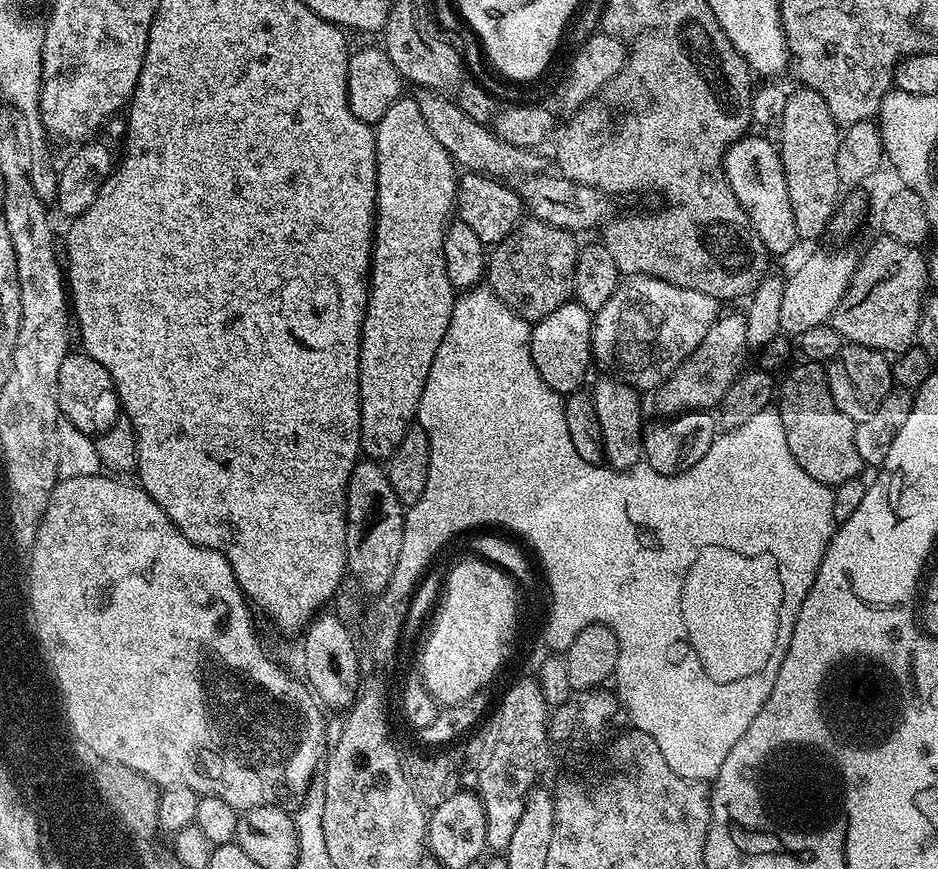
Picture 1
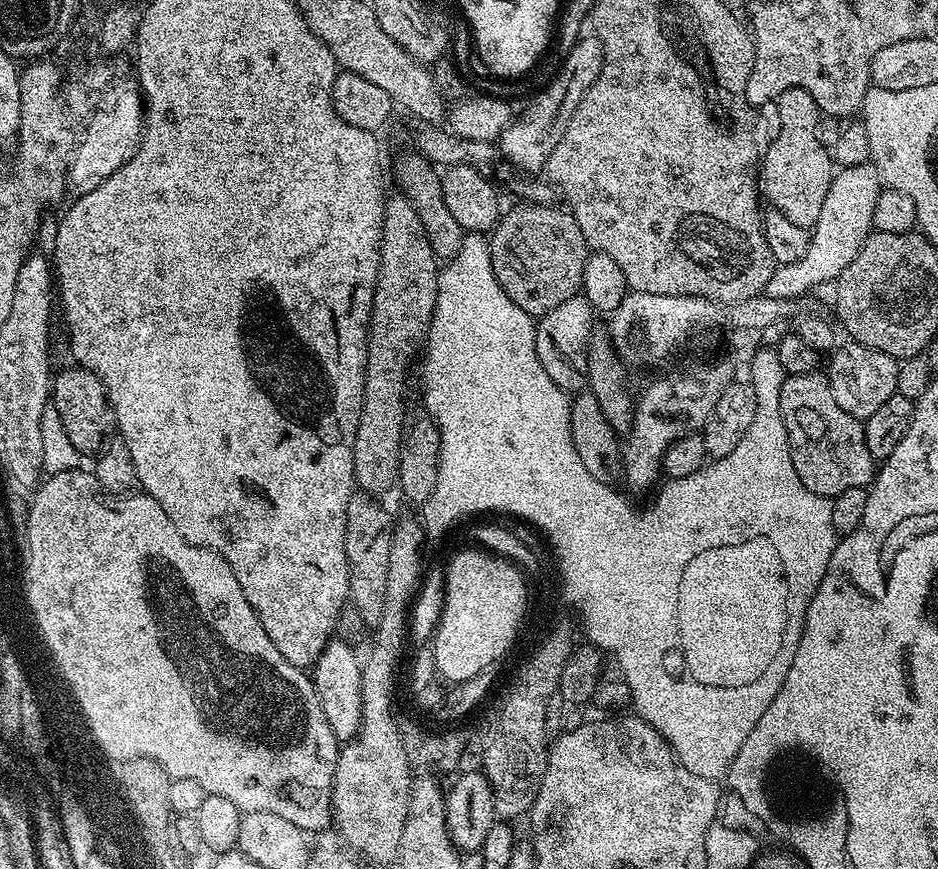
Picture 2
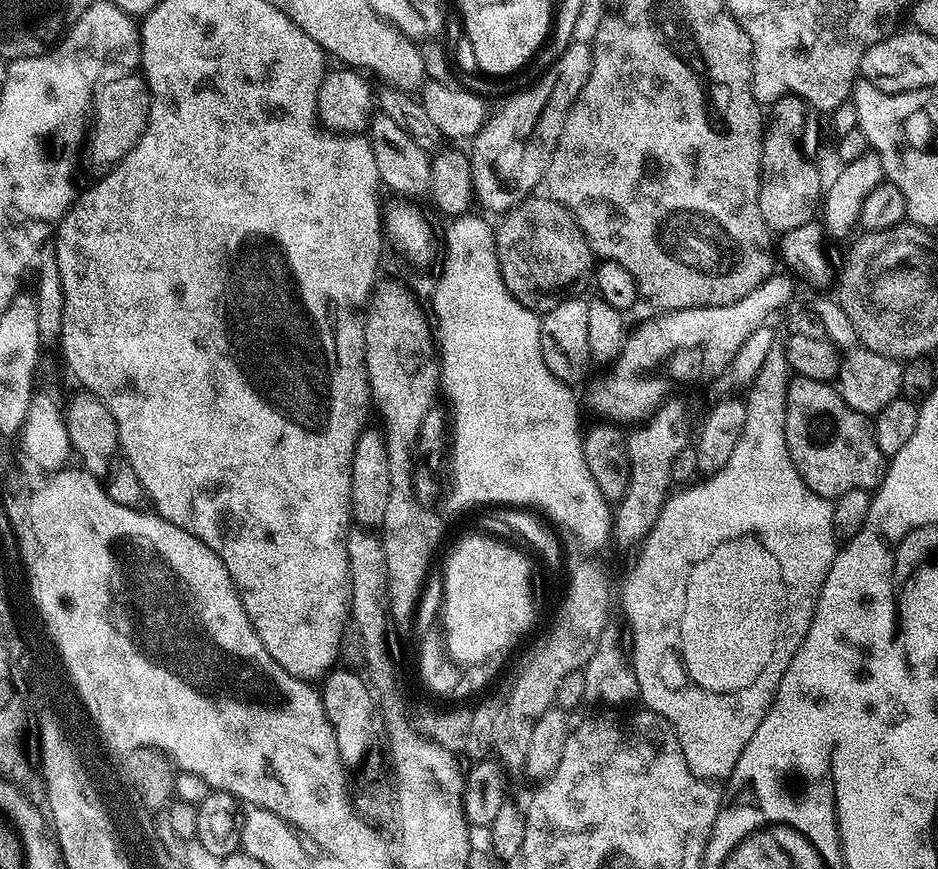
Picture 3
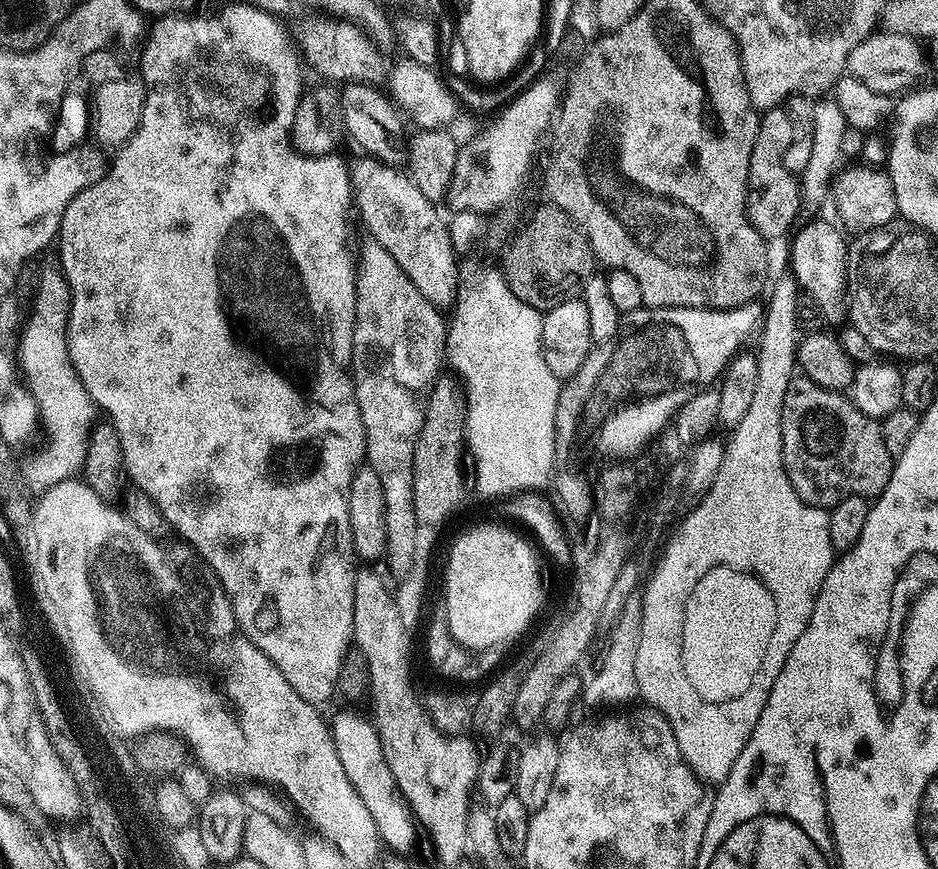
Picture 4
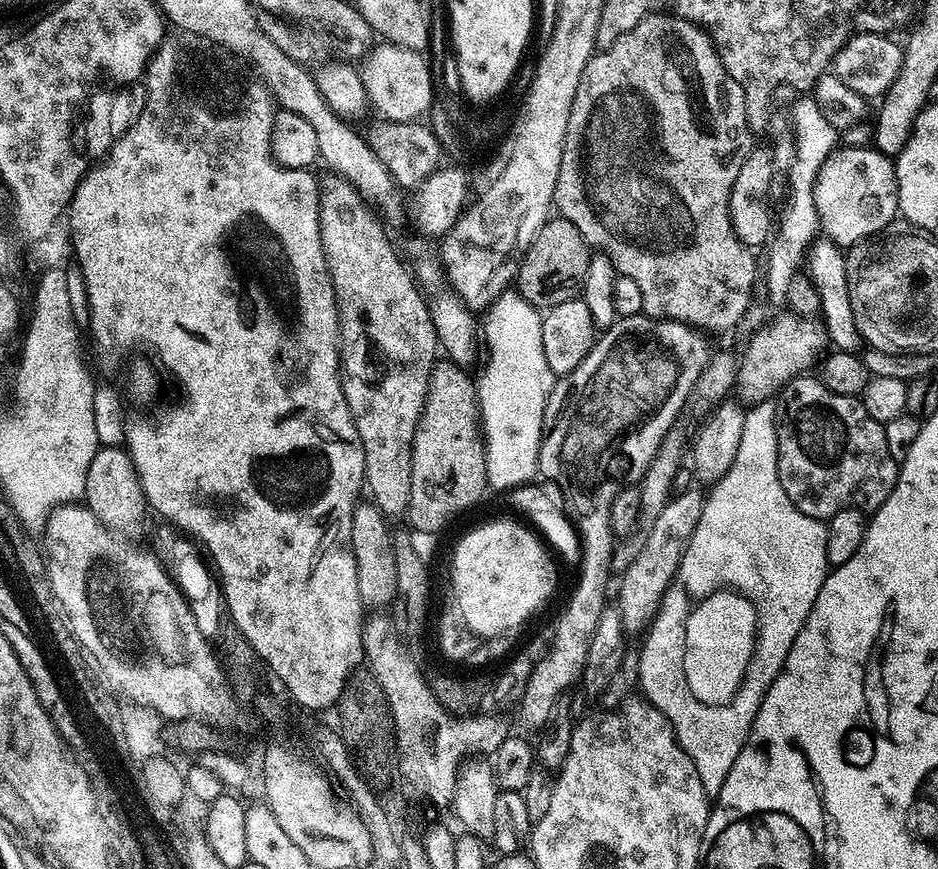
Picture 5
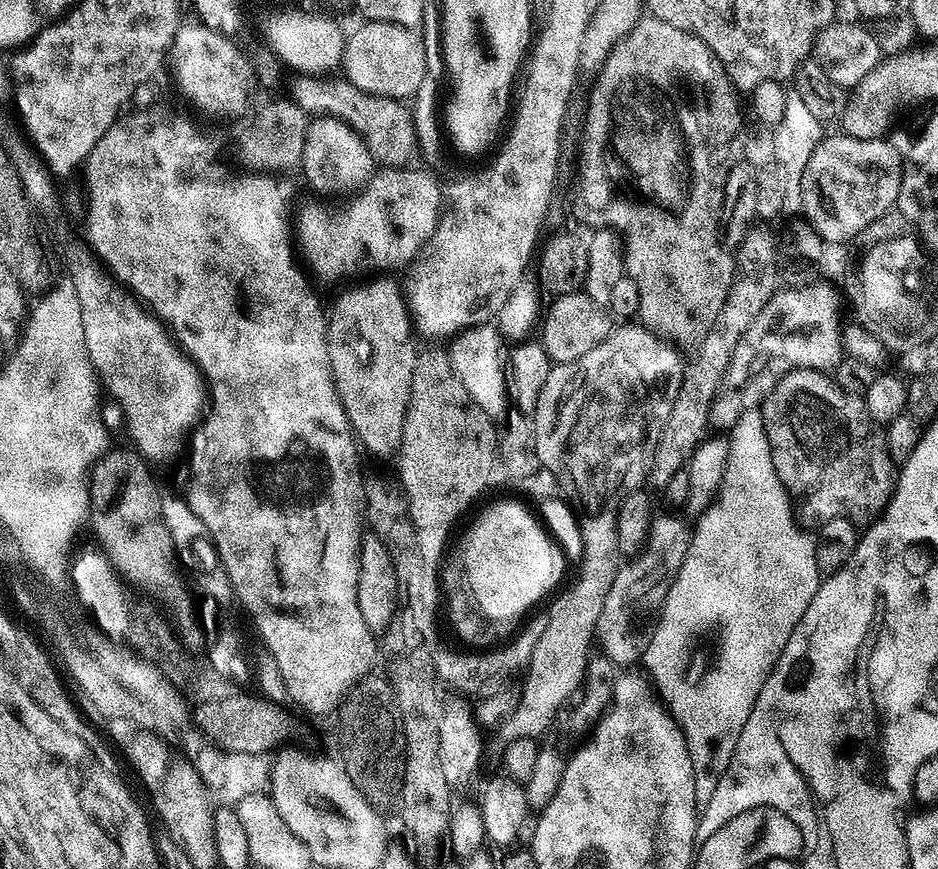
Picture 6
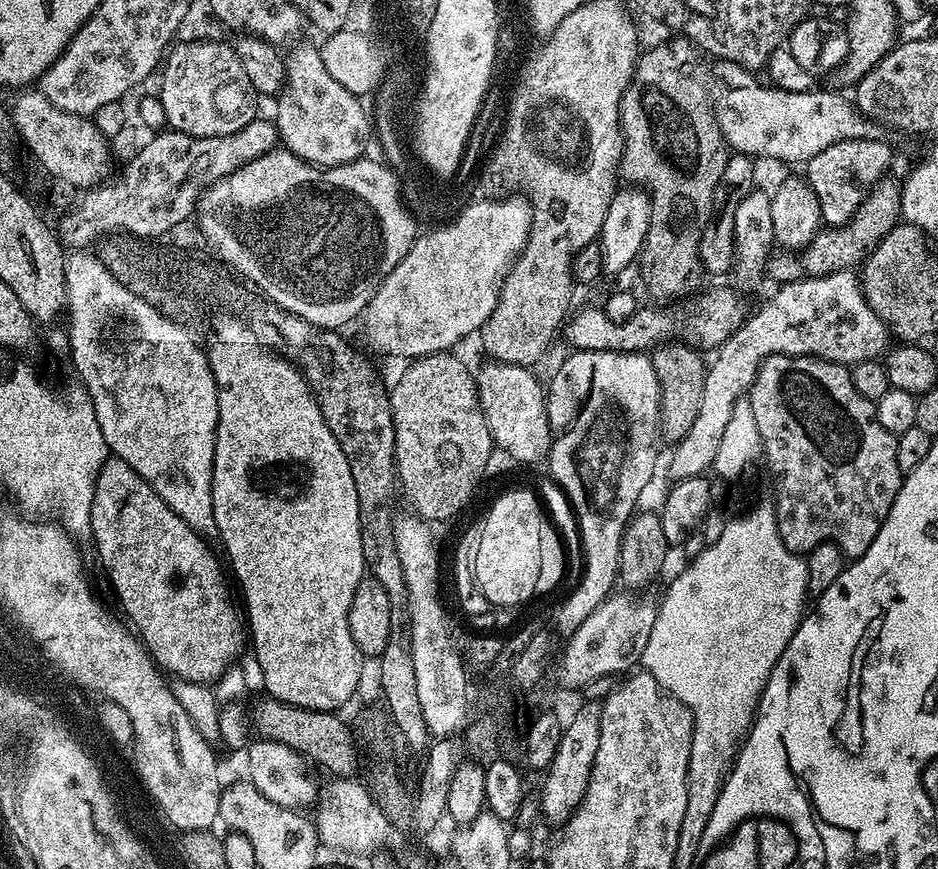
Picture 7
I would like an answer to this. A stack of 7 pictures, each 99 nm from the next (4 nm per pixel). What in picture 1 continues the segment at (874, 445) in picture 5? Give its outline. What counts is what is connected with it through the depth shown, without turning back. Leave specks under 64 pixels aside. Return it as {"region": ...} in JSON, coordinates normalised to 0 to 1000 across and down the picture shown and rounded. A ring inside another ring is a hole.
{"region":[[[853,417],[850,423],[841,422],[838,432],[836,443],[829,446],[829,473],[838,495],[842,522],[846,522],[851,536],[855,536],[864,550],[884,559],[914,551],[919,535],[915,527],[915,513],[910,513],[913,488],[891,470],[883,448],[880,420]]]}

